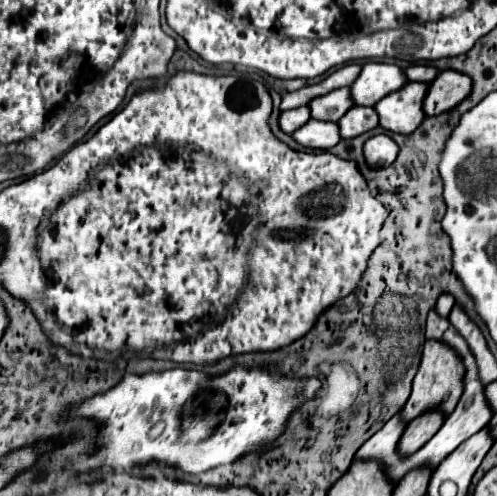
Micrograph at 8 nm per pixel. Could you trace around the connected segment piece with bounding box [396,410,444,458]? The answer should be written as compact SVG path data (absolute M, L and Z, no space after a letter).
M430 410L430 412L424 412L422 416L414 418L406 426L404 434L400 436L400 442L396 446L398 454L402 458L406 458L406 456L414 454L416 450L420 450L436 434L436 430L442 426L442 422L444 422L444 416L438 410Z

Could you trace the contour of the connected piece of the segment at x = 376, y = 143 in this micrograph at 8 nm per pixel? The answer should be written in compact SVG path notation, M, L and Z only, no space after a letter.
M386 134L372 136L364 144L364 158L370 168L390 166L396 160L396 154L398 154L396 142Z

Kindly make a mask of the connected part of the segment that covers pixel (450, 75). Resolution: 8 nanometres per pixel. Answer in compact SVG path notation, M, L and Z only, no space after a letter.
M442 70L436 80L428 84L428 92L424 98L426 116L436 116L446 110L452 110L460 104L466 94L472 90L472 80L466 74L454 70Z

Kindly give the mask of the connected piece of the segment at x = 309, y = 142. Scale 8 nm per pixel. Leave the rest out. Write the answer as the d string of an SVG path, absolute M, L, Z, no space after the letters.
M308 120L304 126L292 132L292 138L304 148L312 150L330 150L340 142L338 126L334 122L320 122L320 120Z

